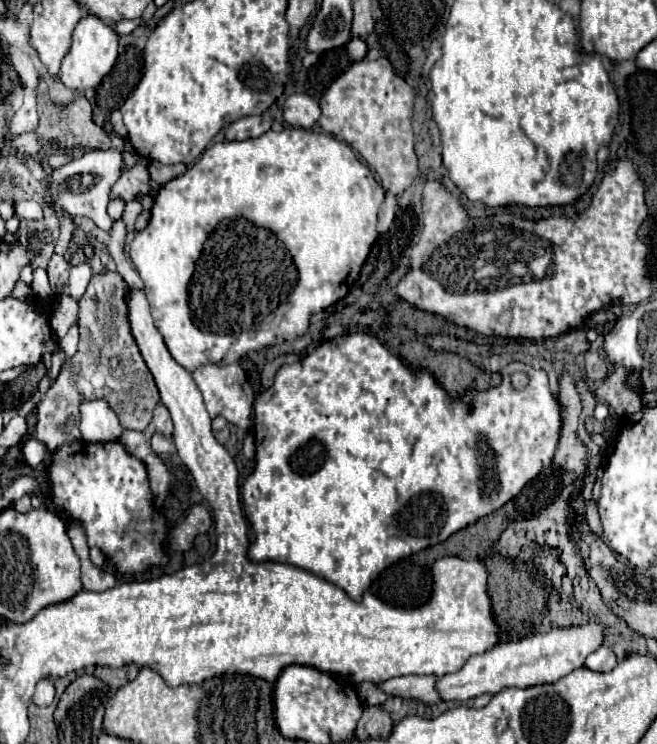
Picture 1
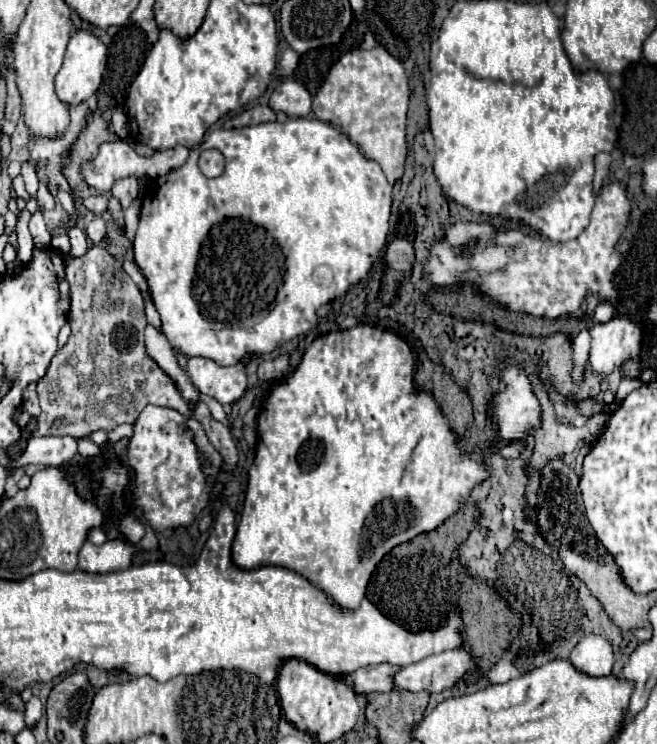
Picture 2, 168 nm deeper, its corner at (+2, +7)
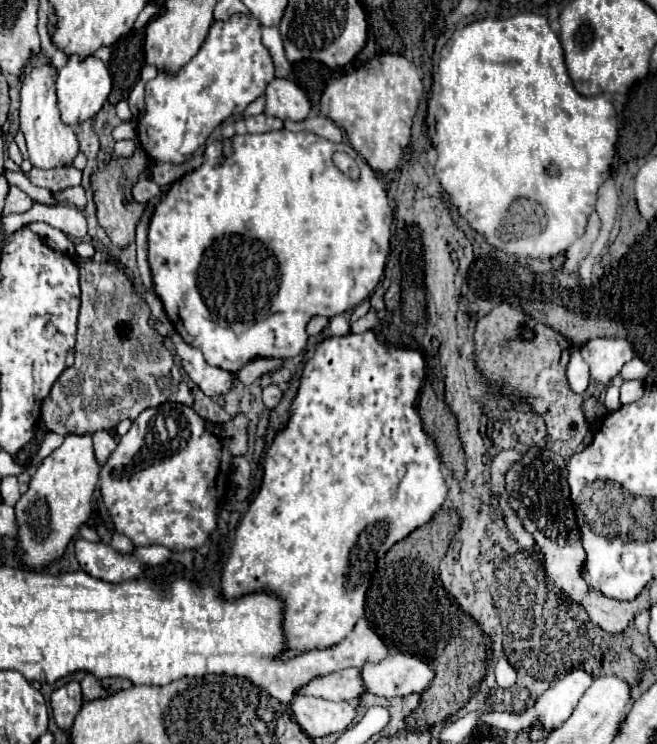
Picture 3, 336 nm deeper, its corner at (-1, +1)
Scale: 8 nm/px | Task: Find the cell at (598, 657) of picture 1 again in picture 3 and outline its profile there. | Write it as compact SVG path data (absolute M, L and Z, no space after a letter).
M582 668L568 672L560 682L548 688L532 708L524 712L526 726L532 722L542 722L546 728L560 728L576 708L580 696L592 686L594 674Z

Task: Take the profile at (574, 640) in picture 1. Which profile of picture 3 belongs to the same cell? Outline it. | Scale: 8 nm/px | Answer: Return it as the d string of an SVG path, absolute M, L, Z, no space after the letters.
M394 652L378 664L364 666L362 680L370 694L396 698L410 696L414 692L424 694L434 680L434 670L428 662L416 656Z

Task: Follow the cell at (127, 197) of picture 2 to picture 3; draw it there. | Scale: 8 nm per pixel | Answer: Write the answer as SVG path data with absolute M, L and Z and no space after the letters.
M142 176L130 190L130 200L132 202L148 202L160 194L160 186L150 178Z

